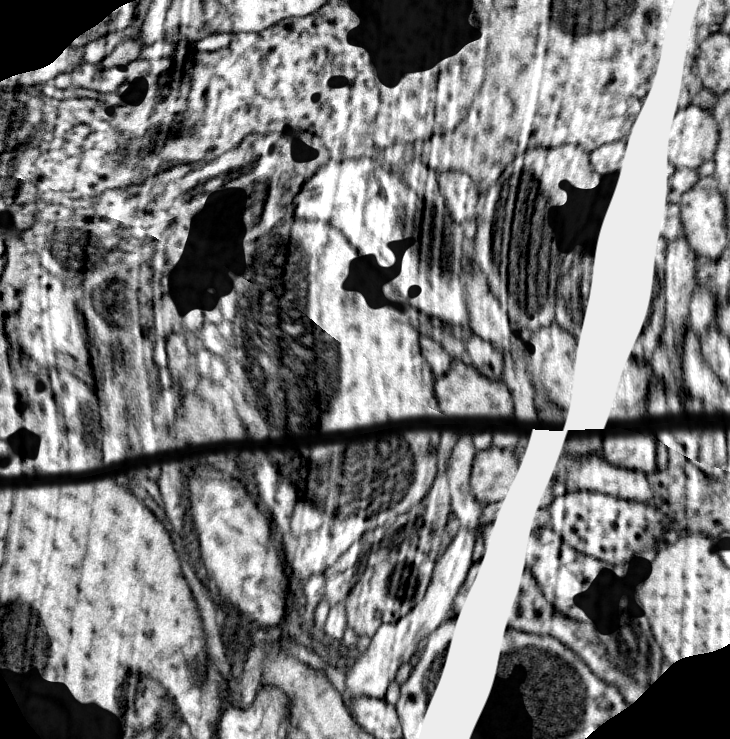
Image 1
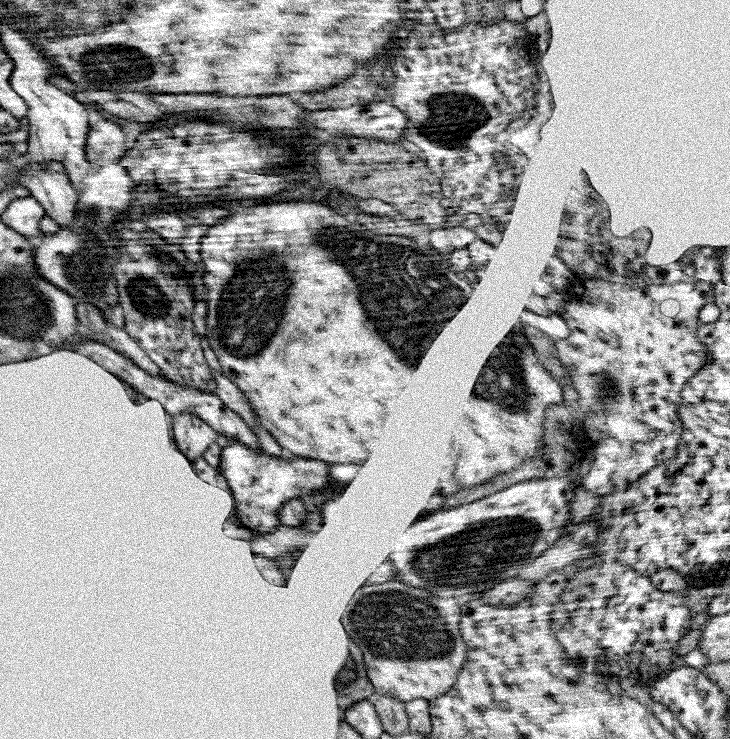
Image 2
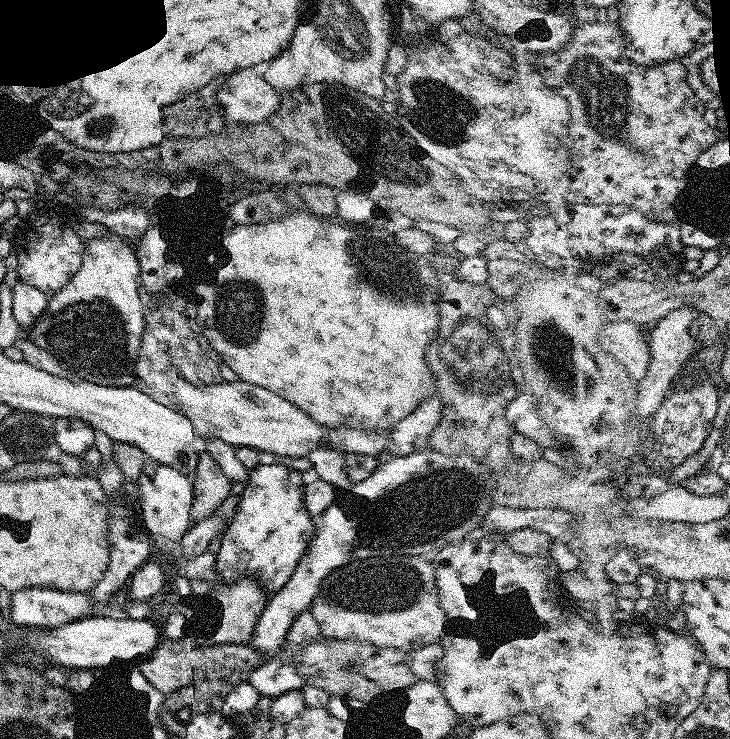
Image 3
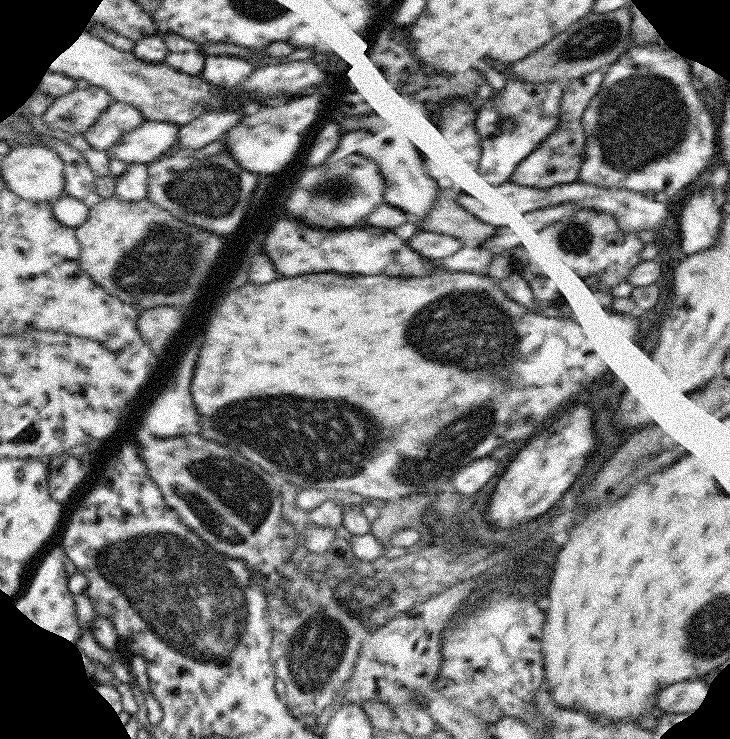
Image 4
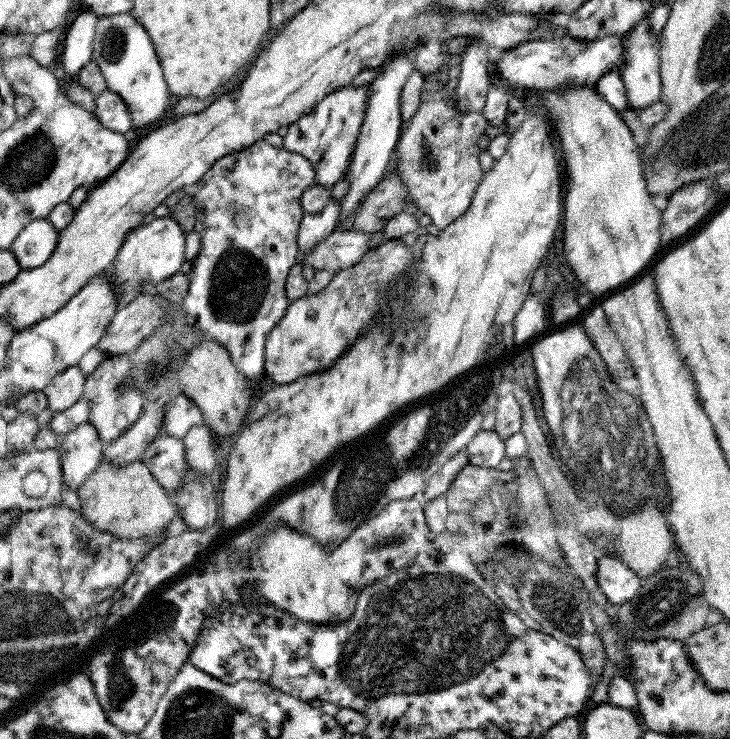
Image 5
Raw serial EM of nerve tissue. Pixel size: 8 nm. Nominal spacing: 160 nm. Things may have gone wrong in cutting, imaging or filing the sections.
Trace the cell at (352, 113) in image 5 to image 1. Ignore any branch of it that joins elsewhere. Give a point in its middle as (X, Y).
(573, 579)

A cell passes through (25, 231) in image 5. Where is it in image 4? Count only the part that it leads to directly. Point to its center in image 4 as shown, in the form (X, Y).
(225, 71)

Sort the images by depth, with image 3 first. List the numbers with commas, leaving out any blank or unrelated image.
3, 2, 1, 4, 5

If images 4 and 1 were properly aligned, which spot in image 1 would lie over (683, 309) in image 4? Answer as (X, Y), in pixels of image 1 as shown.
(294, 663)

